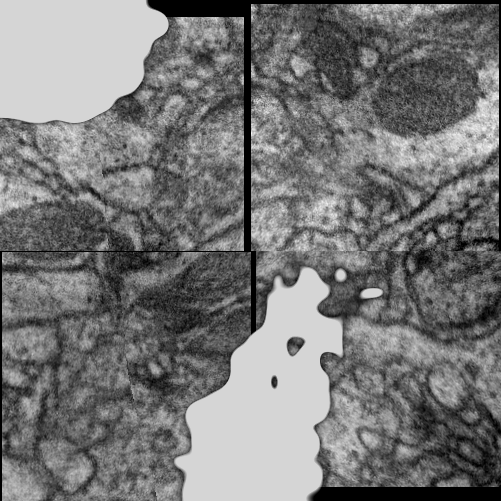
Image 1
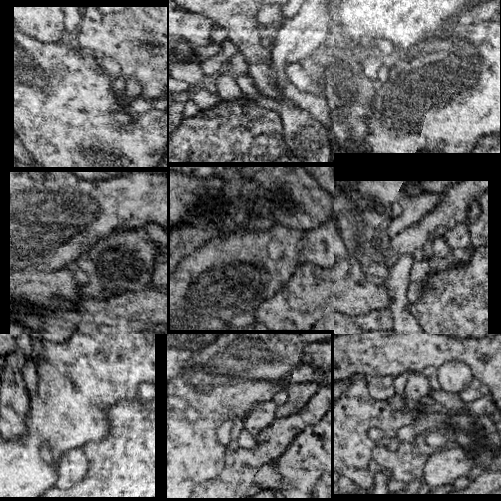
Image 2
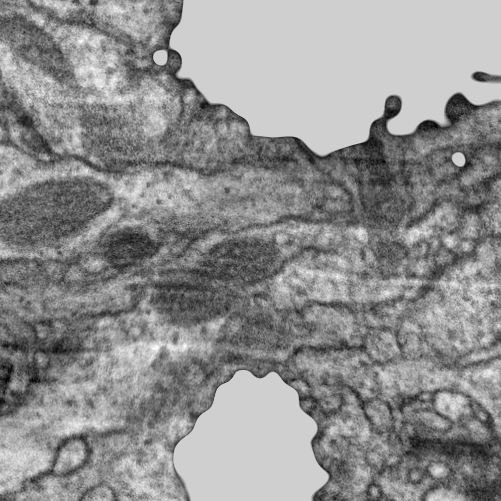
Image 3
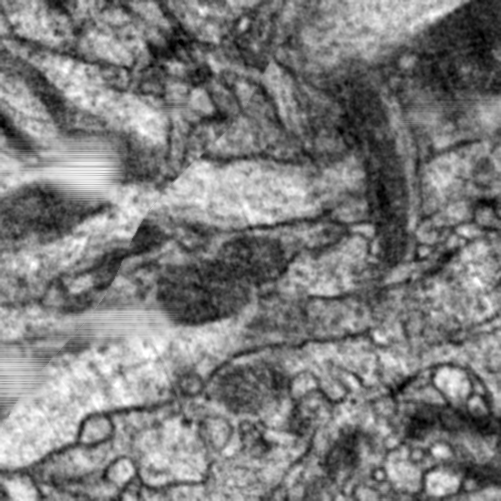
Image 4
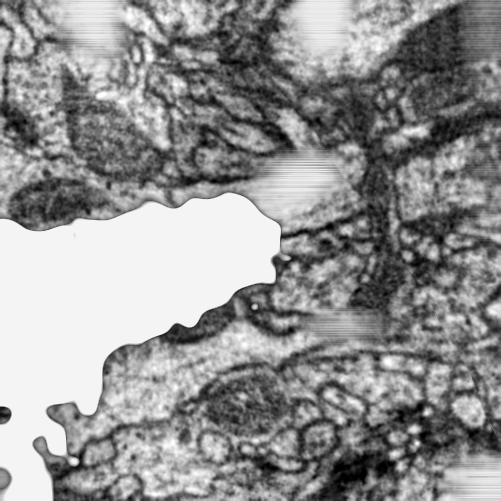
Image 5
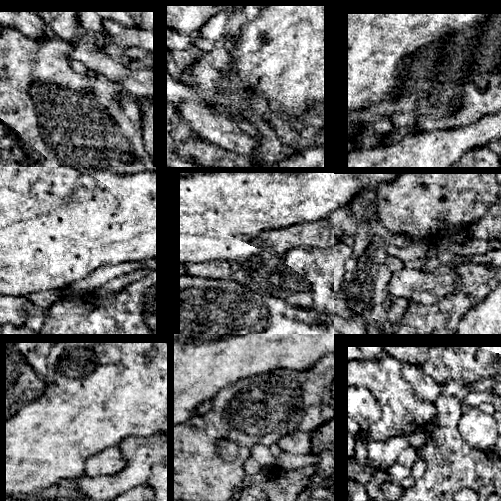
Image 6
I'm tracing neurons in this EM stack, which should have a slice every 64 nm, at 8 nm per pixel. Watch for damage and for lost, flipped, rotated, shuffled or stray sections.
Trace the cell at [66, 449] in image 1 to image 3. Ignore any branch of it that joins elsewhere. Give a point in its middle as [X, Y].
[73, 454]

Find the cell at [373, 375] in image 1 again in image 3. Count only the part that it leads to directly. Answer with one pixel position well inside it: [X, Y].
[379, 413]

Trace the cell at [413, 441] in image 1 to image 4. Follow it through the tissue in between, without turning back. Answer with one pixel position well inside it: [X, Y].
[351, 428]

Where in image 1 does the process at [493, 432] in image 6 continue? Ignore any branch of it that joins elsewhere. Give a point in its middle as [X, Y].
[449, 388]

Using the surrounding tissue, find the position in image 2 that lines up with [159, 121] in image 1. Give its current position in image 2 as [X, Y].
[156, 131]

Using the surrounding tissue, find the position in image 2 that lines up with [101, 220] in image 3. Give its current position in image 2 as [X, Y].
[90, 231]

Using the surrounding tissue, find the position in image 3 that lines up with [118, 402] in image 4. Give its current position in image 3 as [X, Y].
[99, 425]

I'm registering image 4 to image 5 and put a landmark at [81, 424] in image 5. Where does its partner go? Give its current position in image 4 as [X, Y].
[77, 402]

